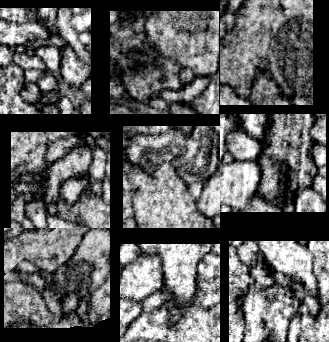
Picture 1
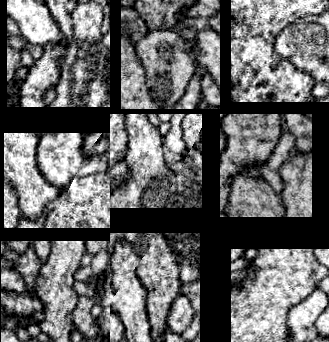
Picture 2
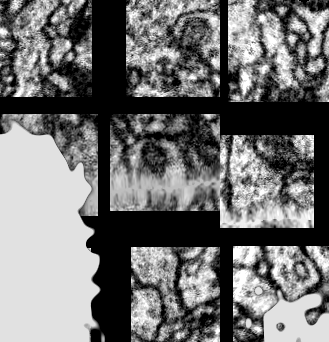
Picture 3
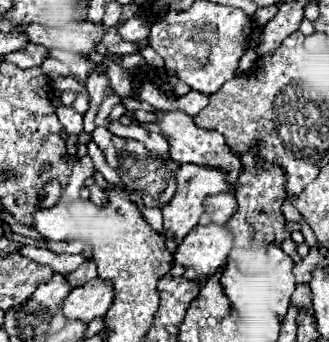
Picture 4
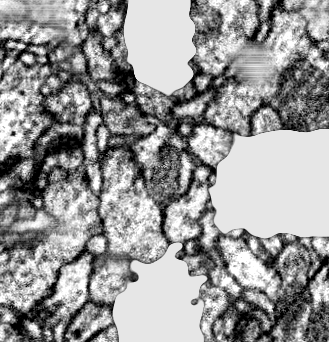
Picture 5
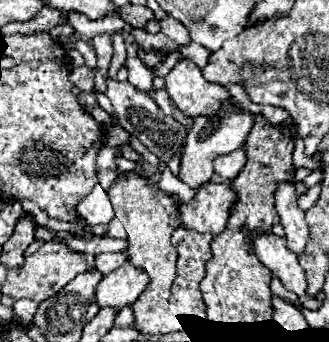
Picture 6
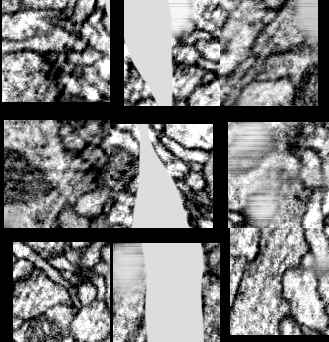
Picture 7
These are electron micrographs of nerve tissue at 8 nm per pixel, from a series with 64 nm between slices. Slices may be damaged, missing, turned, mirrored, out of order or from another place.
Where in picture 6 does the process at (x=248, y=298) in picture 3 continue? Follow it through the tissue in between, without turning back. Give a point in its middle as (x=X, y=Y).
(x=271, y=250)

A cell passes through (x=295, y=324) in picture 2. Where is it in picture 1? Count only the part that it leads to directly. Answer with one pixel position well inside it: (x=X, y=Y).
(x=88, y=269)

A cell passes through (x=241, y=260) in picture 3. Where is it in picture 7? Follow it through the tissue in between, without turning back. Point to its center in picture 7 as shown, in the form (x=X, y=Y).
(x=241, y=236)

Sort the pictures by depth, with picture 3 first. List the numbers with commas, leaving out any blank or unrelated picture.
3, 2, 5, 1, 4, 6, 7

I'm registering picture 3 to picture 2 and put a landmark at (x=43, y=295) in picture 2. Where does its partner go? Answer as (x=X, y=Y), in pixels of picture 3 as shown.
(x=20, y=37)

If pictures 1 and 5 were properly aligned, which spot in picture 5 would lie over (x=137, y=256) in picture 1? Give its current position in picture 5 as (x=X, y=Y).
(x=105, y=266)

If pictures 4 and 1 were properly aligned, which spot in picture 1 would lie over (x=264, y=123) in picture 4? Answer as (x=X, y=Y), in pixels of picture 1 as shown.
(x=268, y=66)

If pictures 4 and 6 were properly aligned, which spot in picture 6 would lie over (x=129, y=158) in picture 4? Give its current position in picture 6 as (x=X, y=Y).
(x=145, y=120)

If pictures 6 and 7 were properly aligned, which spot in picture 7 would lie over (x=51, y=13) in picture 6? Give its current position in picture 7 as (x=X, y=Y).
(x=42, y=36)

